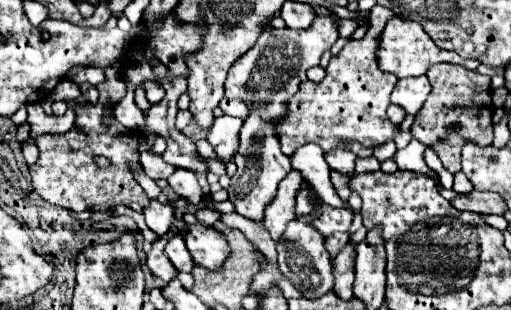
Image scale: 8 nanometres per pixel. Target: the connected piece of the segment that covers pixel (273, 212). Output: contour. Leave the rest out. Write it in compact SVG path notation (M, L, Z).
M290 171L278 187L278 195L272 205L268 205L264 227L268 229L274 241L280 241L286 225L294 219L294 205L296 205L296 191L302 187L302 177L298 171Z

